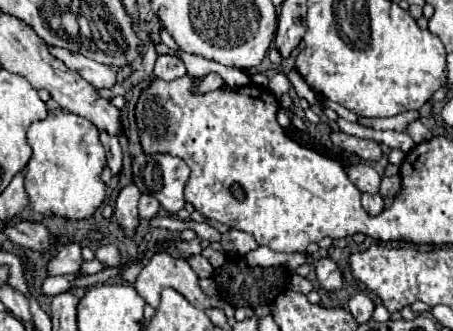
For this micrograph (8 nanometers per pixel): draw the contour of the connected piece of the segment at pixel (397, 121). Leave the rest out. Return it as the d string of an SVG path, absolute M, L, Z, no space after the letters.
M410 110L410 112L402 112L398 116L392 116L392 118L358 118L358 124L366 126L366 128L374 128L374 130L398 130L398 132L402 132L414 120L418 120L418 112Z

